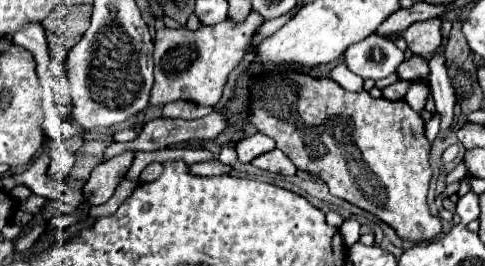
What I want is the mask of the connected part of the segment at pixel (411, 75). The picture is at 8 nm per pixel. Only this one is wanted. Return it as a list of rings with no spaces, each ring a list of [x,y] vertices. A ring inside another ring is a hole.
[[[413,55],[410,59],[405,60],[397,69],[397,74],[402,80],[412,80],[418,76],[427,76],[429,67],[427,62],[419,55]]]

